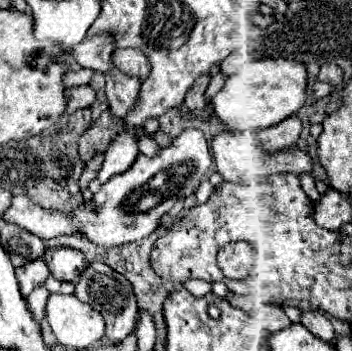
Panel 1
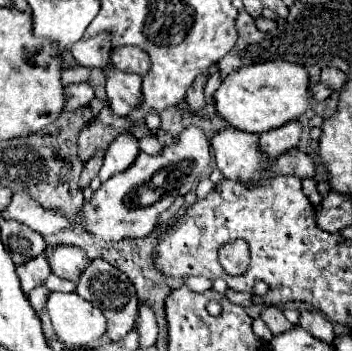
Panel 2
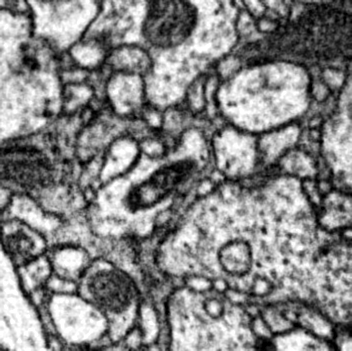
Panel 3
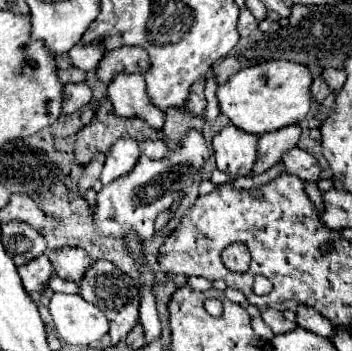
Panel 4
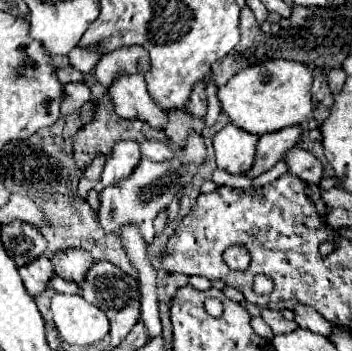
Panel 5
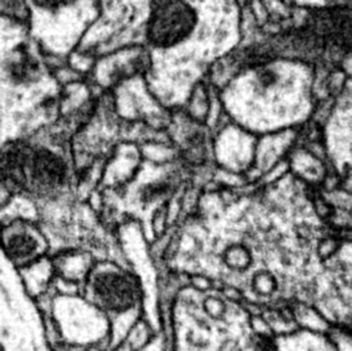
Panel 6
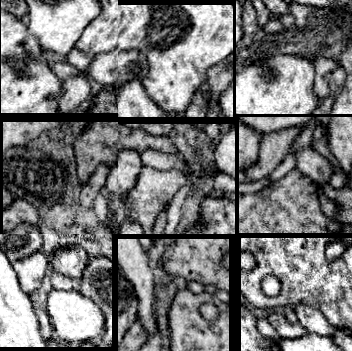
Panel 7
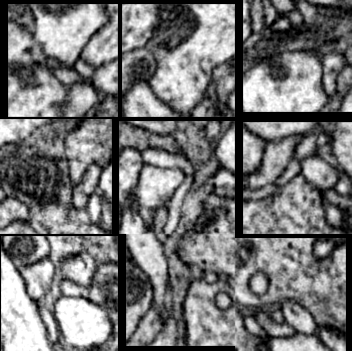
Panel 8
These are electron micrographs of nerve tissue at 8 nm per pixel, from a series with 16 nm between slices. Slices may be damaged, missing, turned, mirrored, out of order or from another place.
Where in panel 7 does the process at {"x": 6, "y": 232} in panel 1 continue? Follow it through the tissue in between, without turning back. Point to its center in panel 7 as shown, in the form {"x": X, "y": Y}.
{"x": 18, "y": 238}

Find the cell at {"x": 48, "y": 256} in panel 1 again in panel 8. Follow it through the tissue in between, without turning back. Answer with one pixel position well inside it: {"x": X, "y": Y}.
{"x": 81, "y": 270}

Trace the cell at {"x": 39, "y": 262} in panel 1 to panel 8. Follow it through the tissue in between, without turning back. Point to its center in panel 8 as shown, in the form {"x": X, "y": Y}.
{"x": 39, "y": 277}

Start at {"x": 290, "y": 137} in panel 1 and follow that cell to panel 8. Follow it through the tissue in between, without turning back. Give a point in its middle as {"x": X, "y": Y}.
{"x": 278, "y": 155}

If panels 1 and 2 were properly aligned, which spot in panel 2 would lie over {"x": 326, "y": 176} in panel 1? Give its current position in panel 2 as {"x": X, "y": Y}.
{"x": 326, "y": 179}

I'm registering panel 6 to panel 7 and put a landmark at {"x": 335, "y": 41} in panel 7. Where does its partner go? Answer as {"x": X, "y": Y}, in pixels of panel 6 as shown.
{"x": 334, "y": 44}

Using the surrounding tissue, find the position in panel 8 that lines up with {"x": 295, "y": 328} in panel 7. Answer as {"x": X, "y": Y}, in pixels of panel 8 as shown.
{"x": 282, "y": 327}

